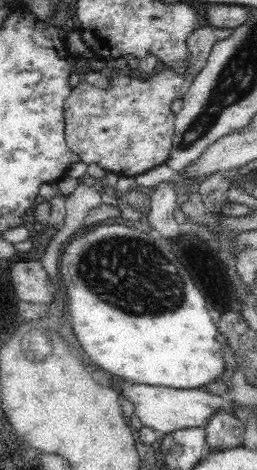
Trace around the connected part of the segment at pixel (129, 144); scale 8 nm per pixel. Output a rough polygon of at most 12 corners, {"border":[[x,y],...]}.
{"border":[[234,29],[187,39],[187,75],[82,82],[64,105],[65,139],[85,166],[133,177],[172,150],[171,101]]}

